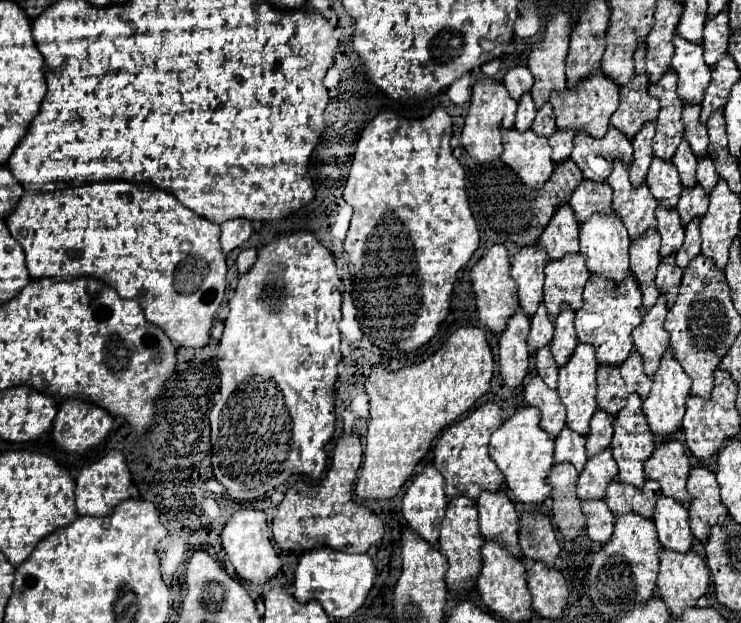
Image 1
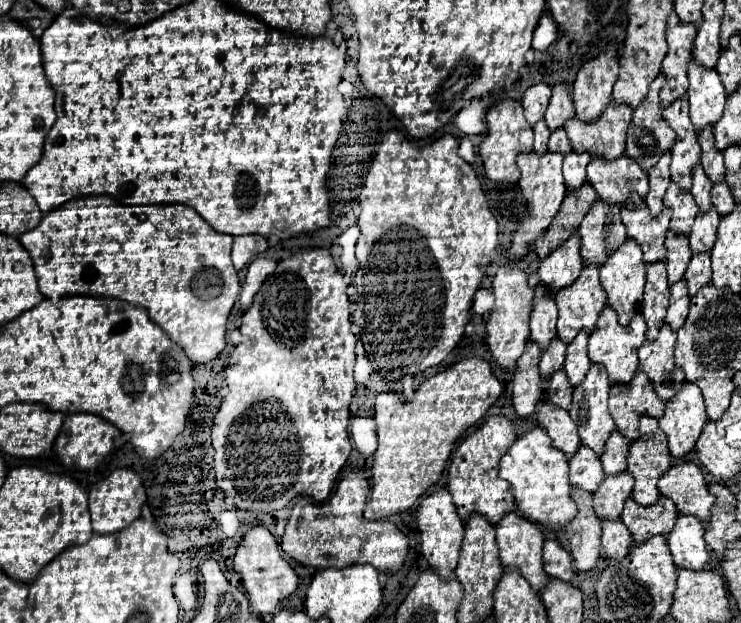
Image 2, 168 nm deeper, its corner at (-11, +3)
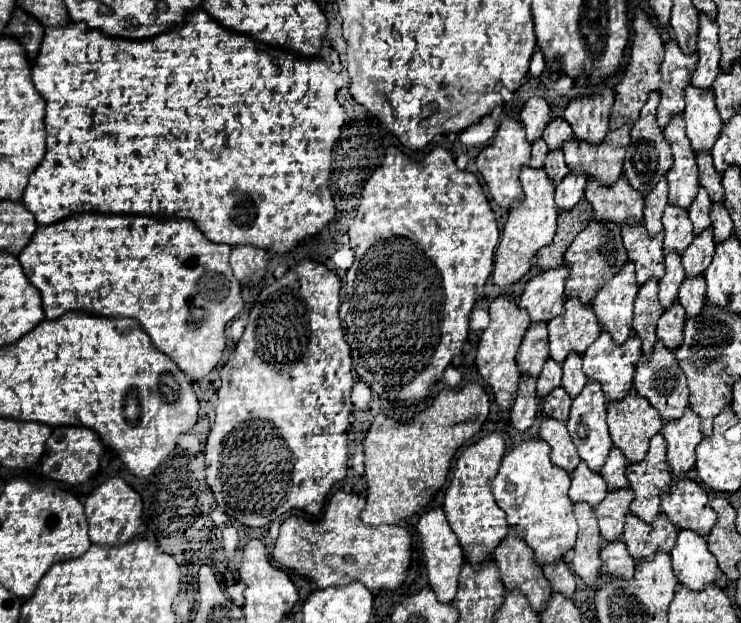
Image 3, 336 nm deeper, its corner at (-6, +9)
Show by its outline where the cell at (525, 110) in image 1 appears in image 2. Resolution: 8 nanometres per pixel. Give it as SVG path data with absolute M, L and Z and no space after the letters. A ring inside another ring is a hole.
M540 120L534 126L534 152L536 154L546 154L546 150L548 150L548 138L550 138L550 130L548 130L546 122Z

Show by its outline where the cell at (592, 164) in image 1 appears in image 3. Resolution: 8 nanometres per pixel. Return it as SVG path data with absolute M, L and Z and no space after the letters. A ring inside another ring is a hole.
M625 174L611 186L603 186L595 178L587 180L585 198L591 202L597 220L639 224L643 218L643 196L629 184Z

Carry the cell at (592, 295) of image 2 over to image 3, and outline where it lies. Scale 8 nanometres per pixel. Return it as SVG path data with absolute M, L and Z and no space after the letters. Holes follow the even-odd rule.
M579 298L565 300L565 314L549 322L549 356L563 362L567 352L583 354L589 344L599 338L599 320L591 304L583 304Z

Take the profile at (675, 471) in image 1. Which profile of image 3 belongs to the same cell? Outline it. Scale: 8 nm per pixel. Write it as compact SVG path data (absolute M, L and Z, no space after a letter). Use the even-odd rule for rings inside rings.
M681 478L671 484L669 492L661 492L661 512L665 512L671 522L681 528L691 528L701 536L715 526L715 510L709 506L707 490L689 480Z

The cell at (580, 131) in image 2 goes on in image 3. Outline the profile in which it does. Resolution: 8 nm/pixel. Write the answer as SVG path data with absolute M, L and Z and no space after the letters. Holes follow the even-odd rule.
M623 124L621 128L607 132L599 144L589 144L579 138L567 140L563 152L569 170L593 176L601 184L613 184L623 172L623 156L631 142L629 130L631 126Z

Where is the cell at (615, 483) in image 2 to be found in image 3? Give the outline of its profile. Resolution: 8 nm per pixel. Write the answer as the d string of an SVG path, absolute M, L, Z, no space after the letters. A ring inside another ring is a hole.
M617 488L617 490L607 490L605 500L601 500L595 506L595 516L601 528L601 536L609 542L619 540L623 532L623 522L625 514L629 514L629 504L633 500L633 490L631 488Z

